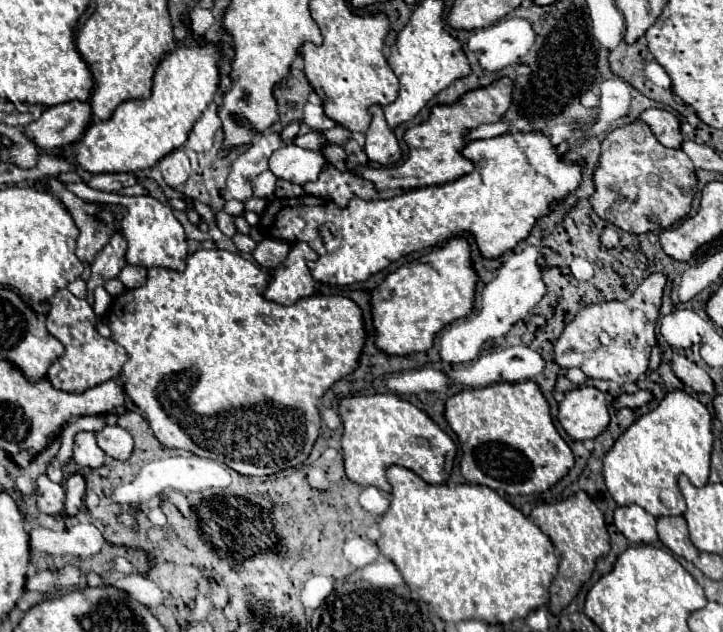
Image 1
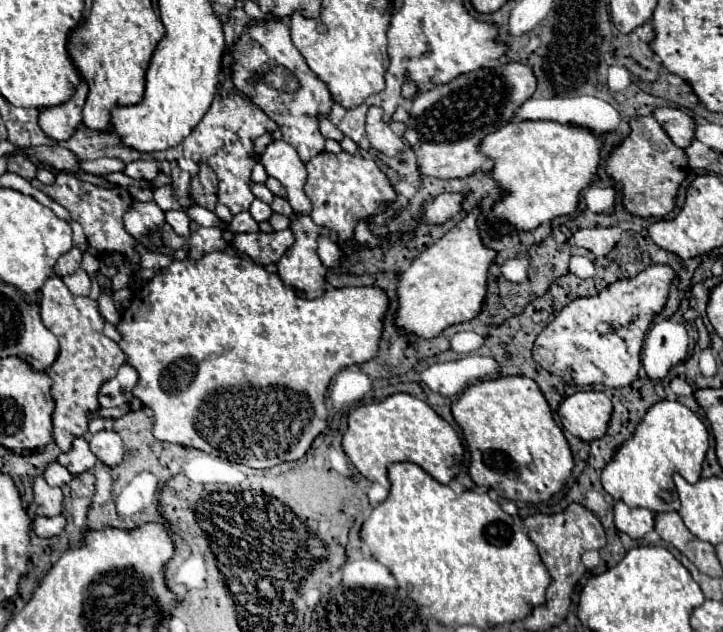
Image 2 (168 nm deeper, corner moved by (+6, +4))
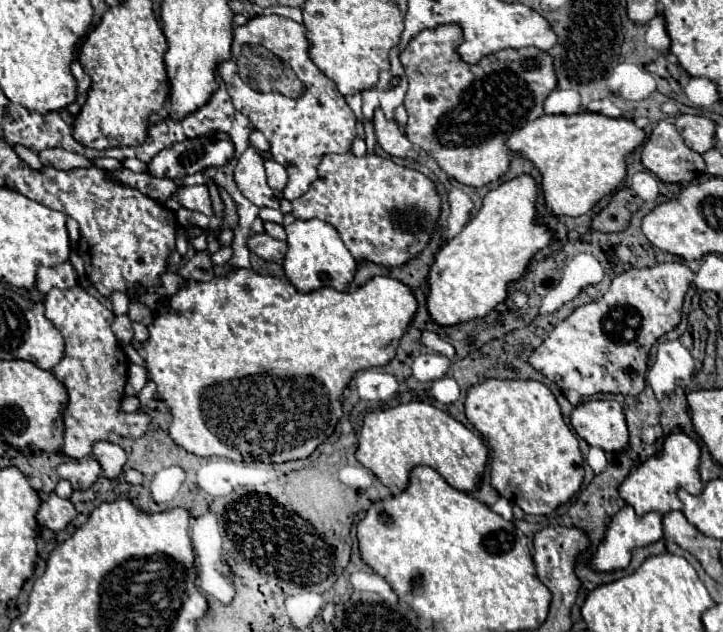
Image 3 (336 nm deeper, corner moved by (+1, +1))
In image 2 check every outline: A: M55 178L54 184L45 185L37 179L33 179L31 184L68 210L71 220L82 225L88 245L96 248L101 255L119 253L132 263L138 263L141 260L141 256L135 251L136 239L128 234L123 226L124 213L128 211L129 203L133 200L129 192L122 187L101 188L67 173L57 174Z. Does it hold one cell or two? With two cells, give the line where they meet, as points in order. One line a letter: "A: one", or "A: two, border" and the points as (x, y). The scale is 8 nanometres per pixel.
A: one

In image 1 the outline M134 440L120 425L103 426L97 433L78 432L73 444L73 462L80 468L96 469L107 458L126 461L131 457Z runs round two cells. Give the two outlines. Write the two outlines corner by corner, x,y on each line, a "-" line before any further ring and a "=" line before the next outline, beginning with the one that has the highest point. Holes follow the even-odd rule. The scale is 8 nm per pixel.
120,425
103,426
95,435
98,446
108,459
126,461
131,457
134,440
130,432
=
78,432
73,444
71,459
80,468
96,469
106,462
107,454
104,454
98,446
95,433

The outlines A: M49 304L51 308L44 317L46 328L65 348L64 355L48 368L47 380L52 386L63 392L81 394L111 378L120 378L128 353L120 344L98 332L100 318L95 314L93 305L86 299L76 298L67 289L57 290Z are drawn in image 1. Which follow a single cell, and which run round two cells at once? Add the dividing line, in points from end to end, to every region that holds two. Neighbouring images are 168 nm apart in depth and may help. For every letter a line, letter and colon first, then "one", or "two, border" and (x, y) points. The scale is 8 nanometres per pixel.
A: one

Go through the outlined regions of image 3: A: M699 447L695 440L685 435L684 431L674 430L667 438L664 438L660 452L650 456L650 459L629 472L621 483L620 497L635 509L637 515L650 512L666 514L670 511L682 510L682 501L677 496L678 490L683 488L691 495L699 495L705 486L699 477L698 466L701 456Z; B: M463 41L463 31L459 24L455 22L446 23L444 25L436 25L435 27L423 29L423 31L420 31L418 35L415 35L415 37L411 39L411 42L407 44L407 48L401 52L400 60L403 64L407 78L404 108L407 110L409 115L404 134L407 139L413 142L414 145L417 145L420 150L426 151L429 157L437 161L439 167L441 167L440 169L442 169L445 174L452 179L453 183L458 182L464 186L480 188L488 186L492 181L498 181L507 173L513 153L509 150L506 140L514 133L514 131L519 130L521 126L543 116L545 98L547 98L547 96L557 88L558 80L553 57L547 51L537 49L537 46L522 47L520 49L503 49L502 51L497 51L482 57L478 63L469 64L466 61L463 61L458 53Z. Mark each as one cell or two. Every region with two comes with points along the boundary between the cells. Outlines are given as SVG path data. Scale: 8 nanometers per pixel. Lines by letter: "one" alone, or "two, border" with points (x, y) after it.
A: one
B: one

